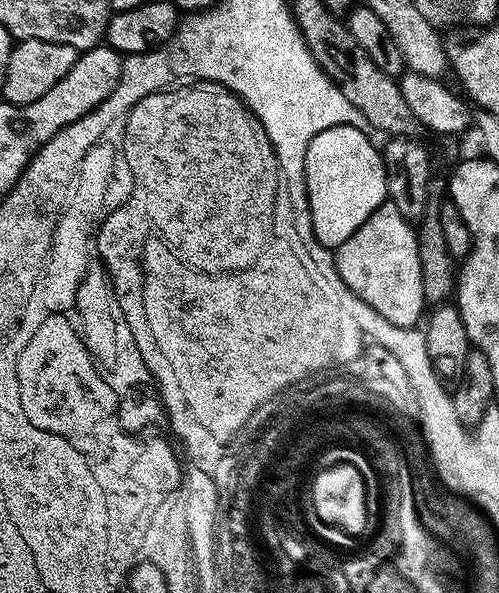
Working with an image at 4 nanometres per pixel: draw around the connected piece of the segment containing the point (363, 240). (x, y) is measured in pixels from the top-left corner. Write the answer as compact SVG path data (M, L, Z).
M385 202L342 242L342 246L335 249L336 275L339 280L346 282L346 286L366 306L378 310L386 322L394 322L394 326L417 327L426 312L426 303L423 298L422 266L418 262L418 242L416 241L416 228L402 214L398 214L398 206Z

